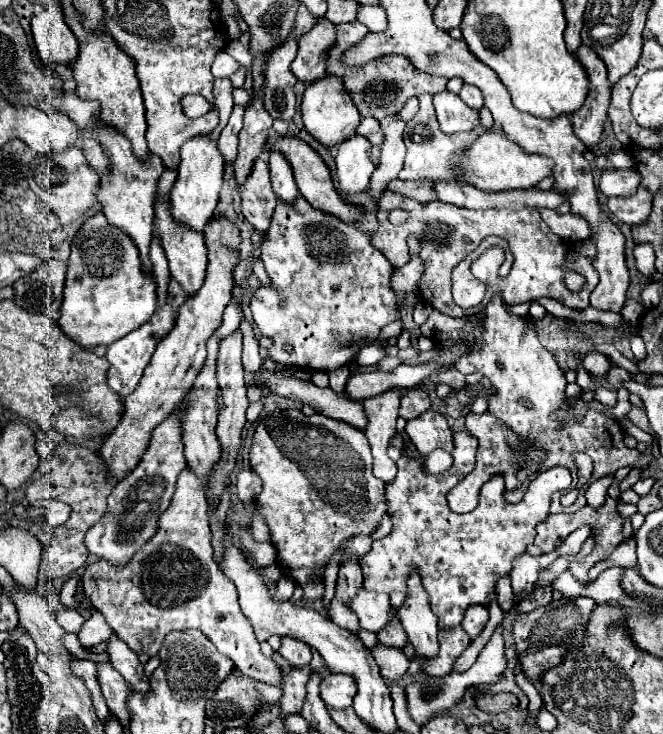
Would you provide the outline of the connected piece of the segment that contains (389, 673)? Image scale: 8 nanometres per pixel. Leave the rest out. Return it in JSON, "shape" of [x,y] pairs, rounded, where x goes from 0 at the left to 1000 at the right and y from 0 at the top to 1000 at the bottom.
{"shape":[[[570,875],[567,883],[561,886],[561,894],[564,894],[564,899],[567,899],[570,907],[573,907],[576,924],[585,926],[585,929],[600,929],[600,926],[612,918],[615,905],[618,905],[618,899],[609,894],[606,886],[600,886],[600,883],[585,883],[585,880],[573,877],[573,875]]]}

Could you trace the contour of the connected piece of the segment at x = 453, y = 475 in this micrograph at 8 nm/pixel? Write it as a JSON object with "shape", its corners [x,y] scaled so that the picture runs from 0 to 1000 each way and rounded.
{"shape":[[[703,589],[685,591],[685,632],[664,646],[646,646],[637,638],[637,619],[630,616],[615,616],[612,608],[606,613],[606,624],[597,629],[600,632],[600,646],[597,651],[582,659],[582,678],[585,678],[585,703],[594,714],[591,725],[567,736],[561,741],[561,749],[543,763],[543,774],[549,779],[549,801],[564,804],[564,807],[615,807],[615,785],[621,779],[633,779],[637,787],[637,801],[646,807],[652,834],[661,842],[661,853],[670,856],[688,856],[697,847],[697,839],[706,826],[712,823],[730,823],[739,826],[742,815],[748,812],[748,790],[754,785],[769,785],[772,768],[778,760],[793,755],[796,741],[805,741],[808,733],[808,717],[824,708],[827,695],[830,695],[830,681],[836,670],[854,670],[863,659],[857,638],[830,638],[814,643],[793,665],[790,678],[781,687],[766,687],[757,678],[760,670],[760,651],[757,649],[742,649],[727,668],[724,668],[724,684],[721,689],[706,698],[706,700],[685,700],[676,687],[673,687],[673,673],[715,638],[715,619],[718,619],[721,599]]]}

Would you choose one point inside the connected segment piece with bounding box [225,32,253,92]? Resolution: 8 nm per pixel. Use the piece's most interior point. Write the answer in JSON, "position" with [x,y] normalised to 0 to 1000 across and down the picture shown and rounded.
{"position":[360,68]}

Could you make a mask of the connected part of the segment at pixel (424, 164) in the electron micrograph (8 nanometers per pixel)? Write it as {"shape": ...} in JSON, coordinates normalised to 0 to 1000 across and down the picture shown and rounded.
{"shape":[[[633,128],[630,136],[633,136],[633,150],[609,174],[609,193],[612,193],[615,207],[612,207],[609,229],[603,232],[603,245],[685,245],[685,237],[676,232],[676,218],[685,210],[700,207],[700,202],[706,202],[718,191],[718,185],[730,180],[730,174],[721,172],[712,180],[670,183],[661,174],[661,163],[652,147],[652,131]]]}

